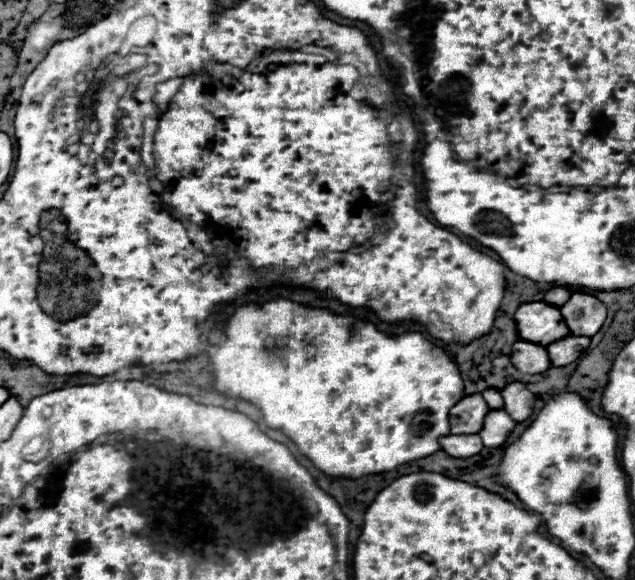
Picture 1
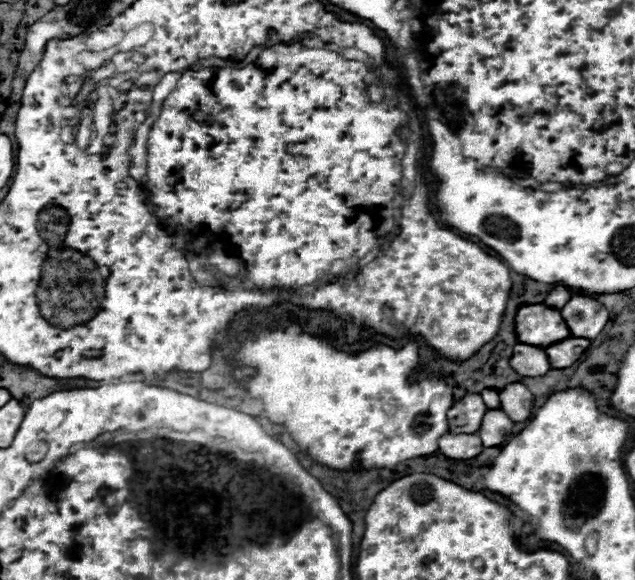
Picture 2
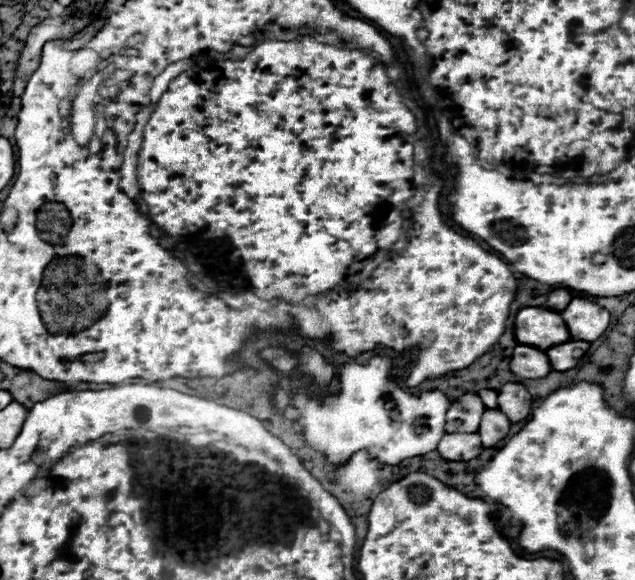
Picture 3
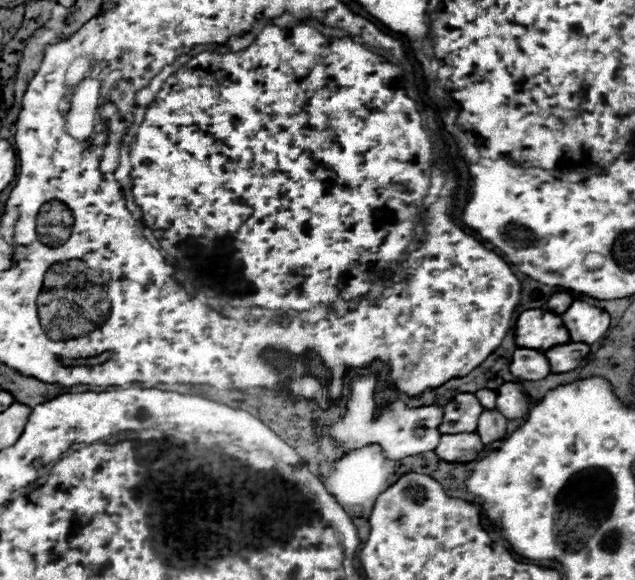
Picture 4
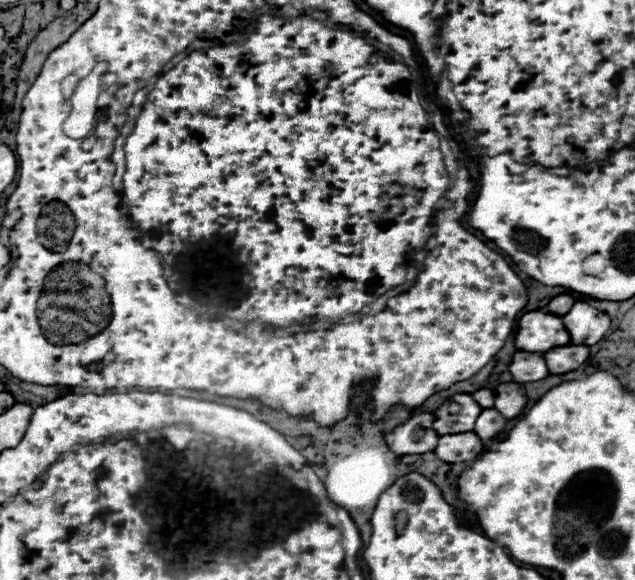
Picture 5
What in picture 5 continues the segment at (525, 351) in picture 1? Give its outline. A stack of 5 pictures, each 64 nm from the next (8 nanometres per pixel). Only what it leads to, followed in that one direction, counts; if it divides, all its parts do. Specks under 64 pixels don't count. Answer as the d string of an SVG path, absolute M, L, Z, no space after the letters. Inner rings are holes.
M518 350L510 364L510 374L514 382L536 382L548 376L548 366L542 354Z

